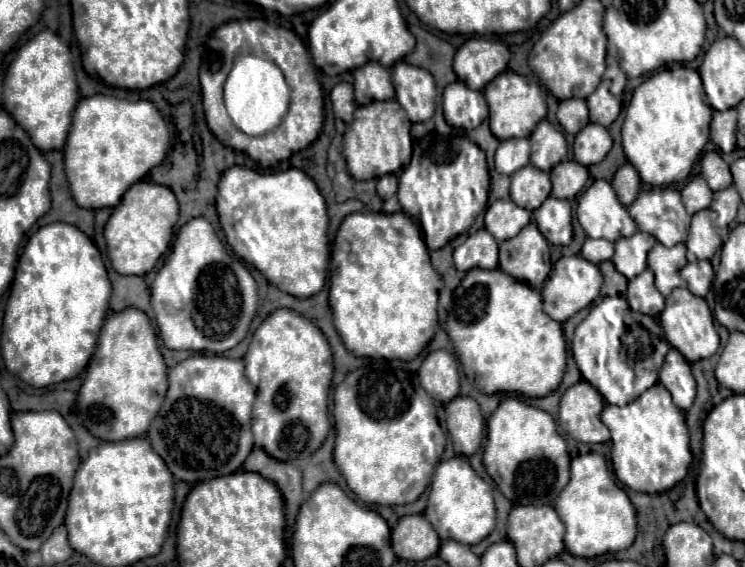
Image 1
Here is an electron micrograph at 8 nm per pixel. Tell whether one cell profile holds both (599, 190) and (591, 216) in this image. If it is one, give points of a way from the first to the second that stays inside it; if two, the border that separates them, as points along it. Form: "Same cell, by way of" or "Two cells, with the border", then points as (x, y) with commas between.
Same cell, by way of (600, 203)

